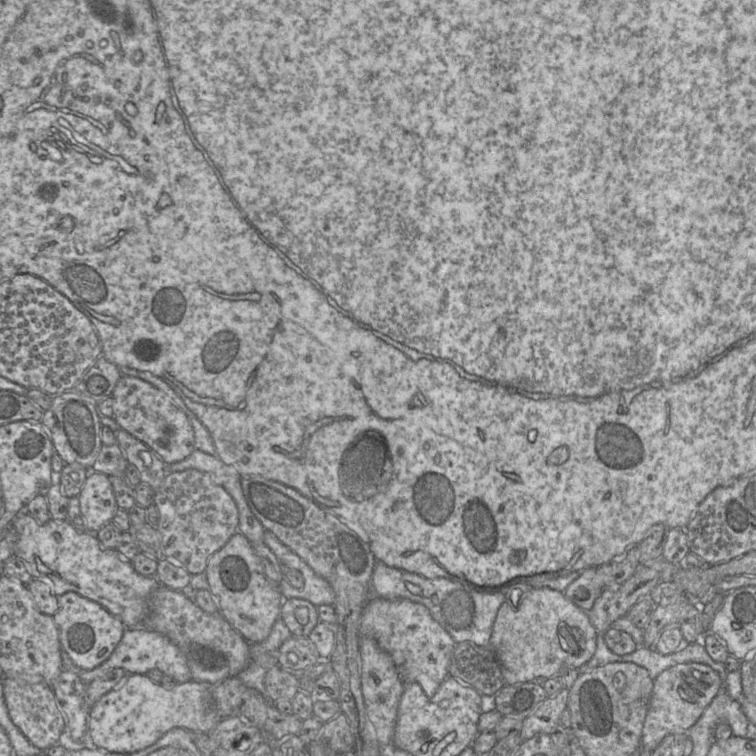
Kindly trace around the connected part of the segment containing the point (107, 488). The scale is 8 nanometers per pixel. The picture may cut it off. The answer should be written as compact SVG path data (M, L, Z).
M90 471L78 497L81 515L90 532L98 532L113 520L118 506L108 475Z

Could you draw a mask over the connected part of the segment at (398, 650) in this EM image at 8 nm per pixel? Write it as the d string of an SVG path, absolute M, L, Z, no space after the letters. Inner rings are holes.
M372 595L361 614L360 636L374 639L391 656L404 684L417 682L427 697L434 696L439 685L449 676L456 643L421 603Z

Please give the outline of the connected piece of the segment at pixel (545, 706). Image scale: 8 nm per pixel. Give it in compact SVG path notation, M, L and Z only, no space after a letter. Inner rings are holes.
M564 688L554 697L546 700L523 720L520 737L529 740L537 734L551 735L560 724L560 717L567 709L569 689Z

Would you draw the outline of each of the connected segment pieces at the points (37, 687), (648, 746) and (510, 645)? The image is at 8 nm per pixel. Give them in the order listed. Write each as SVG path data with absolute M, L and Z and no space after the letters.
M3 675L3 693L12 722L34 746L47 750L59 743L61 735L66 731L66 722L51 684L26 682Z
M686 663L663 671L655 680L642 730L640 748L653 752L668 735L687 734L719 692L721 679L716 671L699 663Z
M532 588L517 608L504 602L497 613L490 638L506 685L551 678L562 669L580 668L594 655L597 631L588 614L565 597L549 588Z

